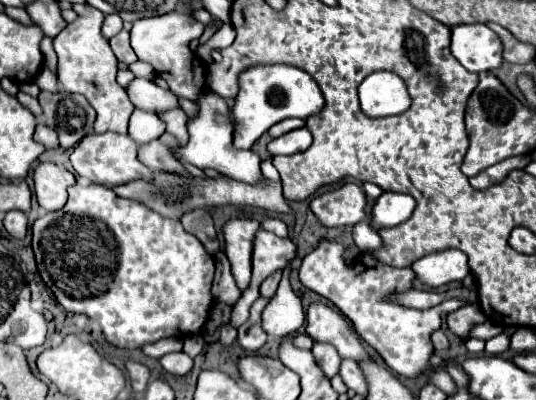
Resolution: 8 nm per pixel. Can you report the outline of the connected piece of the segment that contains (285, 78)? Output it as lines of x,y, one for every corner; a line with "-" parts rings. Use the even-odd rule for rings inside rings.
260,64
256,68
250,68
244,72
244,76
240,76
240,92
232,106
234,148
250,150
252,144
276,122
286,118
306,118
308,114
312,116
320,112
320,106
324,106
322,92
312,76
304,70
286,64

